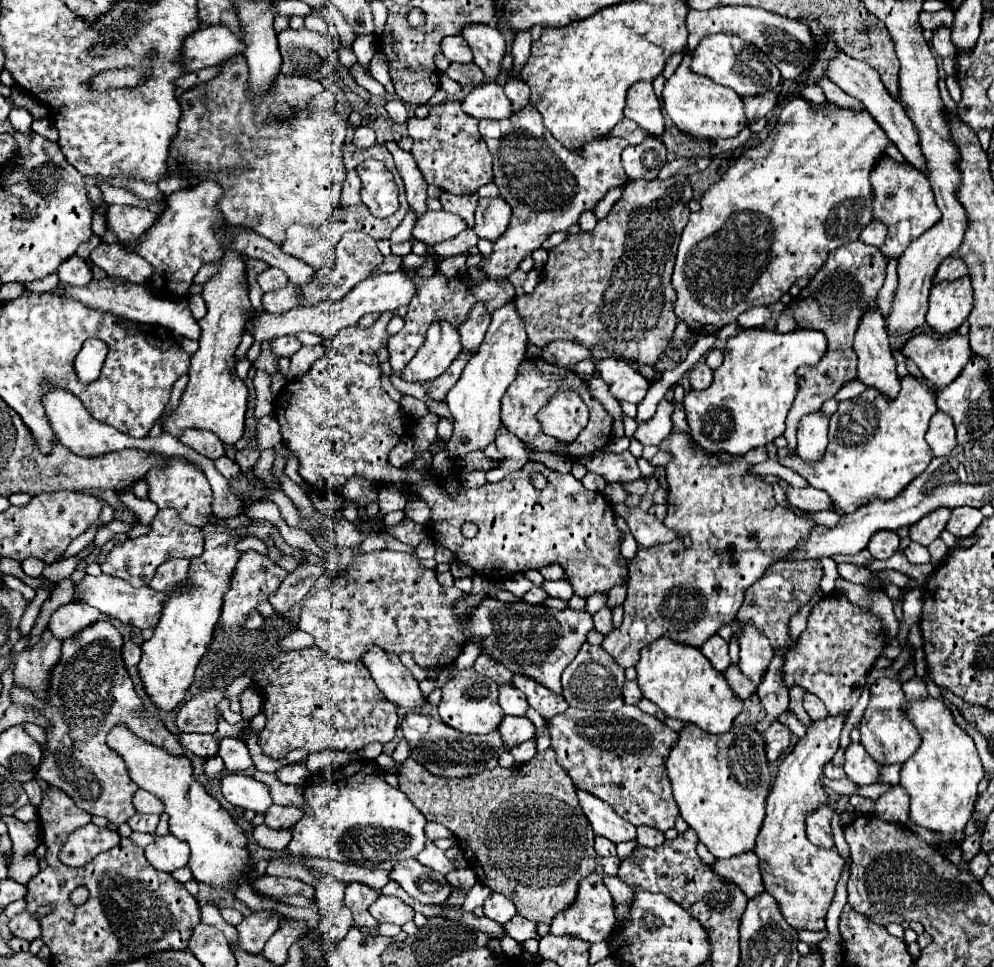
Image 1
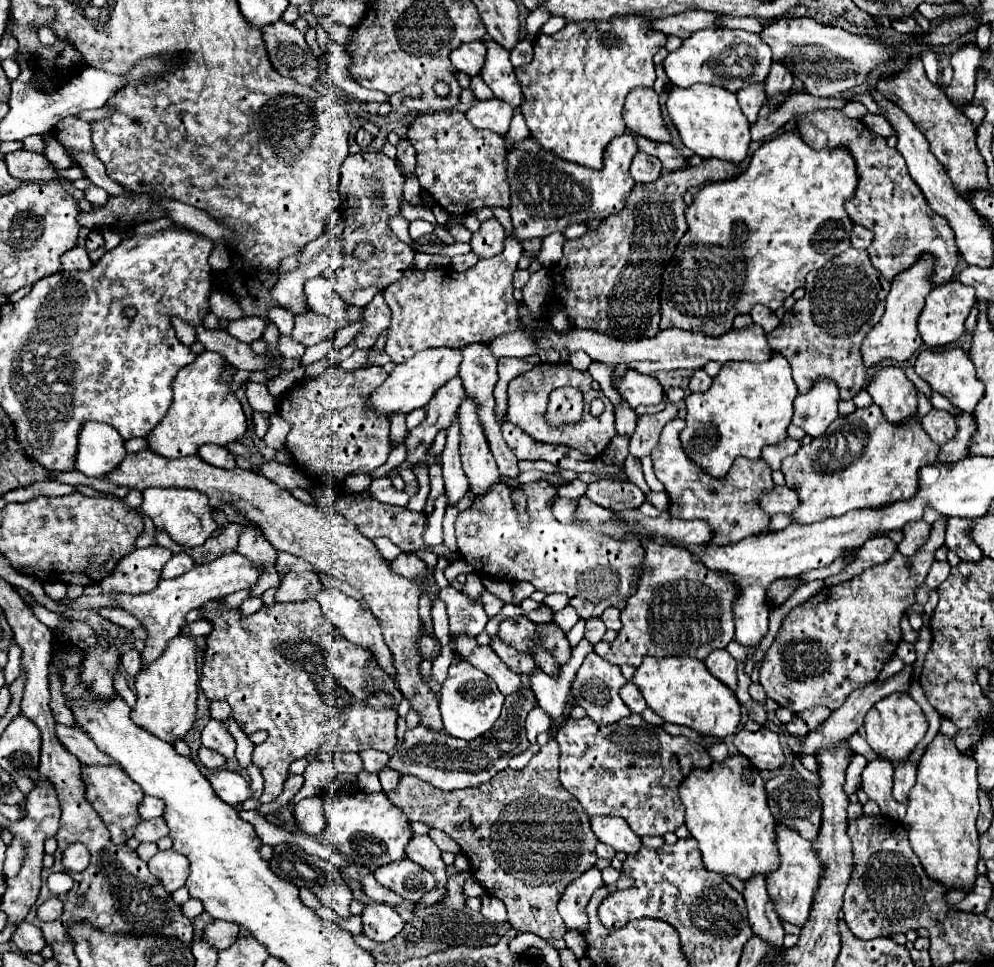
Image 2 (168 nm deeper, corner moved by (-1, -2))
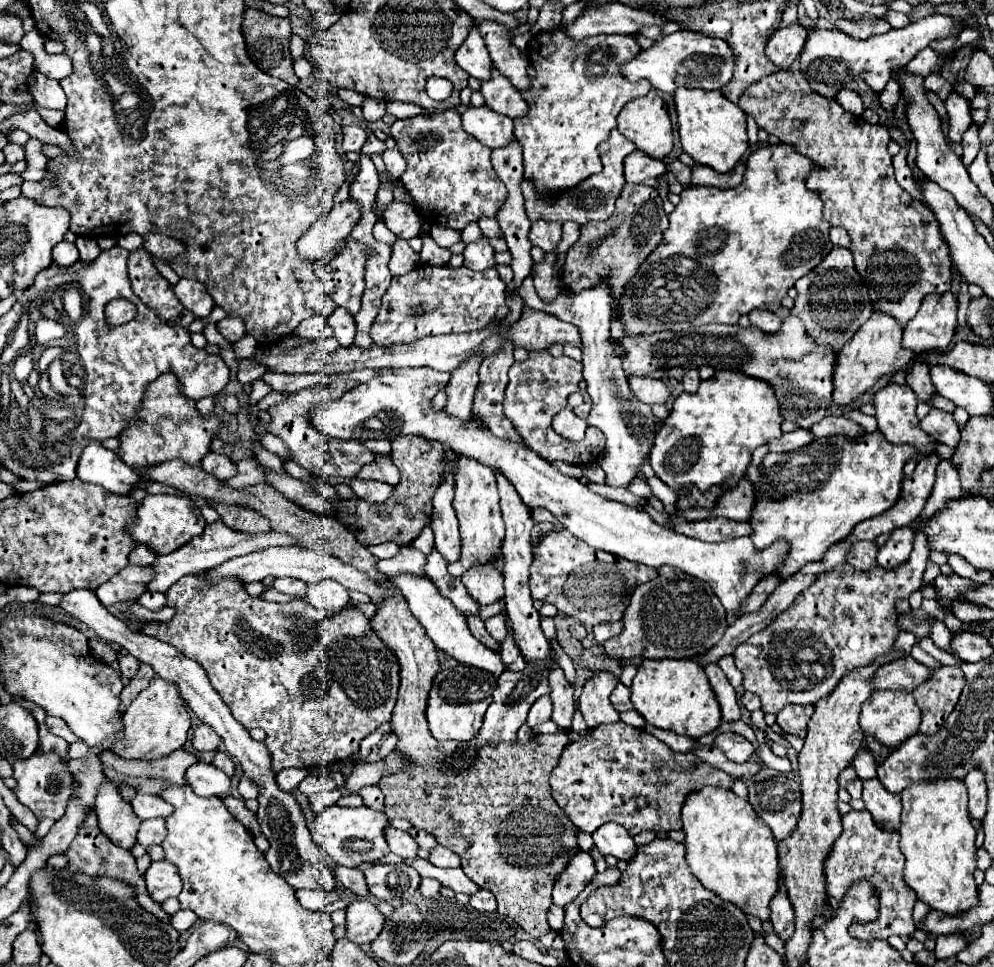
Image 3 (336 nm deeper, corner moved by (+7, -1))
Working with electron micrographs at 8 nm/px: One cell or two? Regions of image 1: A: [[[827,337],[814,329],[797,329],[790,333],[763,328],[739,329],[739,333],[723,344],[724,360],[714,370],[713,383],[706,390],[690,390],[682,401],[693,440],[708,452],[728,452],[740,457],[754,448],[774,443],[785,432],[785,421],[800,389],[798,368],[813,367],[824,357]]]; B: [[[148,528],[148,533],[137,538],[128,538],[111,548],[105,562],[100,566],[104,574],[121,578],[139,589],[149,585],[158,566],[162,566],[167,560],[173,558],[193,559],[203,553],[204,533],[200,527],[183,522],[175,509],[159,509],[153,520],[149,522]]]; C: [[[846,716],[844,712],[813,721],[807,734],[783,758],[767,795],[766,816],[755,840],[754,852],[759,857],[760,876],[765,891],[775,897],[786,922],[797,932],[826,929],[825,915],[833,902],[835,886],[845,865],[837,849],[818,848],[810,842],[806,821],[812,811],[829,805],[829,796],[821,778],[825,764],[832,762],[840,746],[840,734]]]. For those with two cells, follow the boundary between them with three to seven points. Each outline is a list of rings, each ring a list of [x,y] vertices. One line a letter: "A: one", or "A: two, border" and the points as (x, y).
A: one
B: one
C: one

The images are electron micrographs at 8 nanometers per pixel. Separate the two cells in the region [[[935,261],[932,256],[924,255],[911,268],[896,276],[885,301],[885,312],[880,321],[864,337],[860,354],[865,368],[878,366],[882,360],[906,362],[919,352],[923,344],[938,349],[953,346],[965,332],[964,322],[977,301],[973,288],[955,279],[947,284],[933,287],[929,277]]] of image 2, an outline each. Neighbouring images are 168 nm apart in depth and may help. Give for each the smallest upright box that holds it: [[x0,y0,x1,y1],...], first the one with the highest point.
[[860,255,935,368],[917,279,977,349]]

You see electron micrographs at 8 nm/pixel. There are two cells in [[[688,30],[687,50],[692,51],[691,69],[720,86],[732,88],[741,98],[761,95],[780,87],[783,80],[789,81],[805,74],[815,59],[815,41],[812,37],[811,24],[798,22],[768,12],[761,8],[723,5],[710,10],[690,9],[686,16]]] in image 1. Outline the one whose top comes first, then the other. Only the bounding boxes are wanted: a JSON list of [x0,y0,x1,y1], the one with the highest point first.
[[686,5,815,81],[691,34,783,98]]

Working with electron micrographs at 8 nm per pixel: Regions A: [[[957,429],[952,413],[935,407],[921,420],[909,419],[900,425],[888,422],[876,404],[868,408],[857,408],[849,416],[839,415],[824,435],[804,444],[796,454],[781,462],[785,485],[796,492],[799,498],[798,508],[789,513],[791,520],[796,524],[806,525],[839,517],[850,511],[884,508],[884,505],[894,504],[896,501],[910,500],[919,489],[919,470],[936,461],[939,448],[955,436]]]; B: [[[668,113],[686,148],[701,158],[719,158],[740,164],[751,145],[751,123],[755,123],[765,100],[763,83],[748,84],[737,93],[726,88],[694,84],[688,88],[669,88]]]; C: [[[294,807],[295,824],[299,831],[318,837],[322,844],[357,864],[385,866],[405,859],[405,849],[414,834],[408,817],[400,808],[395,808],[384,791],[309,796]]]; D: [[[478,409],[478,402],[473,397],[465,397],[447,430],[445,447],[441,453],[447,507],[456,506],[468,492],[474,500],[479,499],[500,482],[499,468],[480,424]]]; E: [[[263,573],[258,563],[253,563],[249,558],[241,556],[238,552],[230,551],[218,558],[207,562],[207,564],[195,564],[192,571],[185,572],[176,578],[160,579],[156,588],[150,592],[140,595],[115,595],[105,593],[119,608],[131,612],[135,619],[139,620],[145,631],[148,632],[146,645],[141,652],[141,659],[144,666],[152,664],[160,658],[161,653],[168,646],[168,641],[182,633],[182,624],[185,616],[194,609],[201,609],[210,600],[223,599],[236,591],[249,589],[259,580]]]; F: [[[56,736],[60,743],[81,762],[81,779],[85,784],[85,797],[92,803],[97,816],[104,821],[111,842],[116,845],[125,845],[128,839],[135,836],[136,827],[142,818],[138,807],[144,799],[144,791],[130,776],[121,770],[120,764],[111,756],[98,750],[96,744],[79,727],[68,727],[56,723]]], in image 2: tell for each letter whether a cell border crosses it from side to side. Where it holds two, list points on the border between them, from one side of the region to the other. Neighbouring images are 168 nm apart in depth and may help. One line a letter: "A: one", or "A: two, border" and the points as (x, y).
A: two, border (919, 420), (919, 424), (927, 435), (940, 445)
B: two, border (736, 93), (737, 104), (750, 123)
C: two, border (322, 796), (324, 824), (318, 836)
D: two, border (457, 415), (460, 425), (458, 453), (461, 468), (468, 481), (468, 491)
E: one
F: two, border (81, 765), (116, 765), (119, 767)

